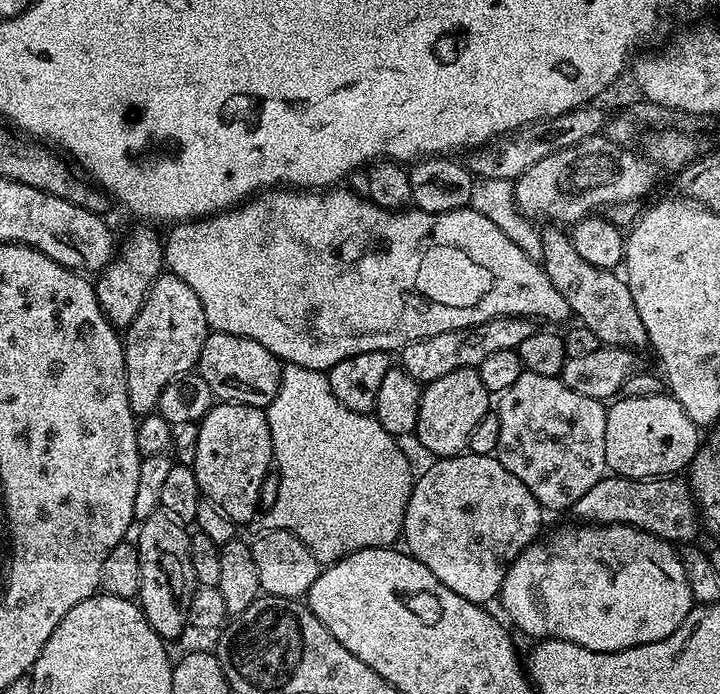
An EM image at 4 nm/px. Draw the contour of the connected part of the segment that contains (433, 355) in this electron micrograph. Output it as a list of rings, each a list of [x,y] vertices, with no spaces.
[[[501,318],[485,324],[475,324],[473,328],[454,328],[450,332],[411,340],[405,348],[399,349],[398,364],[406,374],[410,374],[410,378],[414,378],[423,386],[454,370],[462,370],[465,367],[477,369],[495,351],[519,349],[521,342],[530,338],[532,331],[534,324],[528,318]]]

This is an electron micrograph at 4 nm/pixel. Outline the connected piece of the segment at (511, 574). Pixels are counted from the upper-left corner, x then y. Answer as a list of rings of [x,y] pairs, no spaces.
[[[590,524],[576,527],[580,528],[564,528],[561,532],[554,533],[548,548],[543,542],[537,542],[518,554],[518,558],[512,562],[512,565],[508,568],[508,573],[504,575],[504,581],[500,587],[498,604],[504,607],[505,614],[526,635],[536,636],[535,639],[537,641],[546,639],[565,640],[595,652],[621,652],[634,646],[658,642],[662,638],[674,634],[674,630],[678,630],[678,626],[686,618],[686,614],[690,614],[690,610],[694,606],[694,601],[690,594],[690,582],[686,582],[686,570],[680,561],[679,551],[669,541],[659,540],[657,536],[651,536],[648,532],[631,528],[625,524]]]

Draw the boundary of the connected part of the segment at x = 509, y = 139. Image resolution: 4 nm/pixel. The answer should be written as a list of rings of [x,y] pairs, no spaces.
[[[596,107],[575,108],[566,114],[558,114],[549,120],[540,120],[536,124],[529,124],[527,128],[481,144],[469,155],[472,157],[466,160],[466,167],[473,177],[479,179],[506,179],[515,182],[526,170],[530,170],[530,166],[534,166],[534,162],[542,162],[542,158],[558,150],[574,146],[591,136],[601,135],[606,123],[606,113]]]

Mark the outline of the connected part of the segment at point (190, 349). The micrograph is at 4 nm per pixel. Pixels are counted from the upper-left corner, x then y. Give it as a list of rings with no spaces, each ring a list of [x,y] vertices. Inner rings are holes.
[[[171,274],[160,275],[150,286],[138,318],[123,333],[128,401],[137,417],[157,411],[159,396],[172,380],[189,375],[199,365],[202,346],[210,329],[198,294]]]

